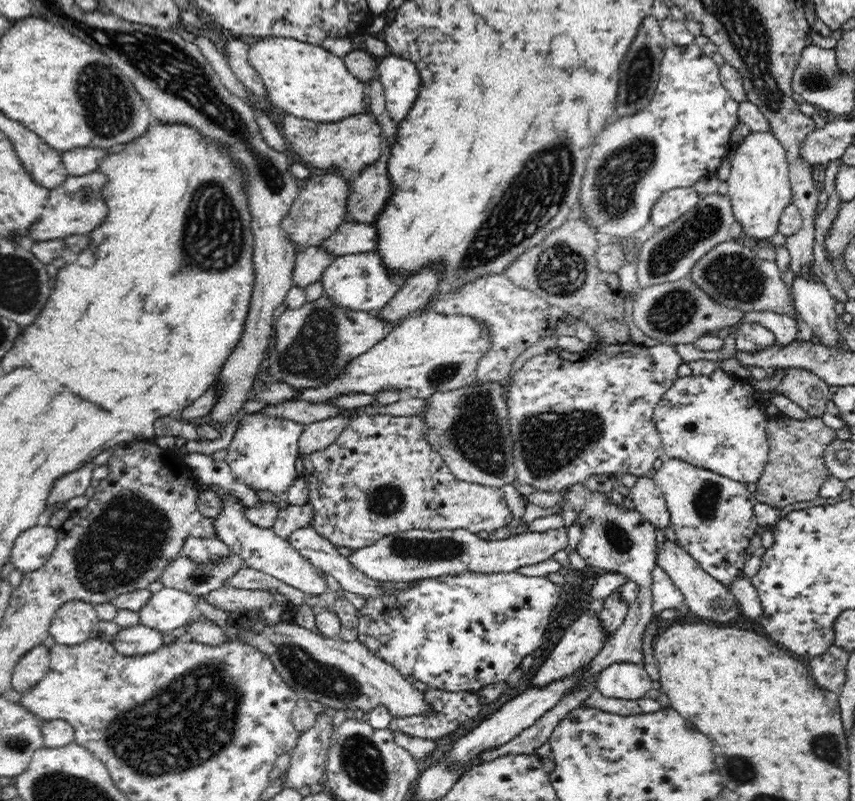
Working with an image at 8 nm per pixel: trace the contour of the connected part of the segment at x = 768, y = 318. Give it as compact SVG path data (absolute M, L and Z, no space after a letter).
M750 312L743 317L743 322L756 322L766 327L774 333L775 343L782 346L797 340L799 328L796 320L790 316L772 312Z

